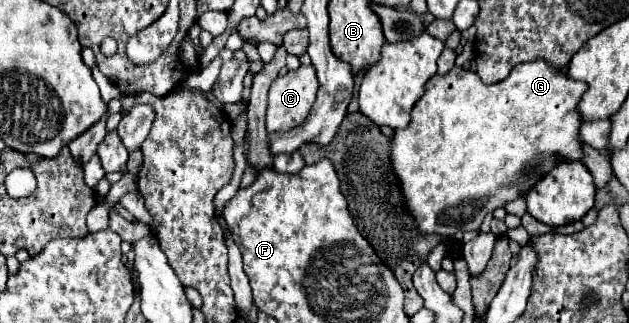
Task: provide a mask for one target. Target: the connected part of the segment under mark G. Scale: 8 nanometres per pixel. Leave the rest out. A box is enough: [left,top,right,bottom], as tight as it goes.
[391,60,585,238]

